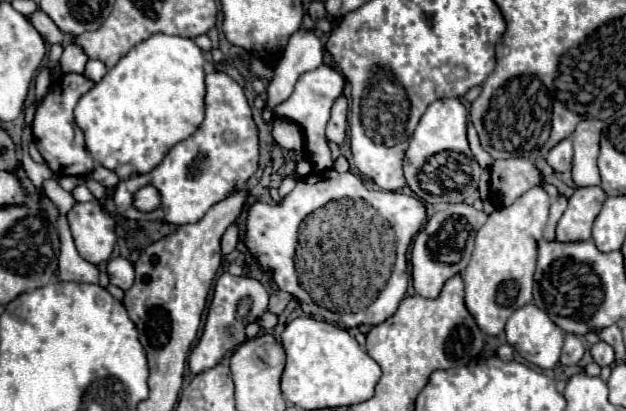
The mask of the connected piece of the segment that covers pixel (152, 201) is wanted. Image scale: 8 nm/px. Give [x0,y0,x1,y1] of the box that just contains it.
[136,188,158,212]

